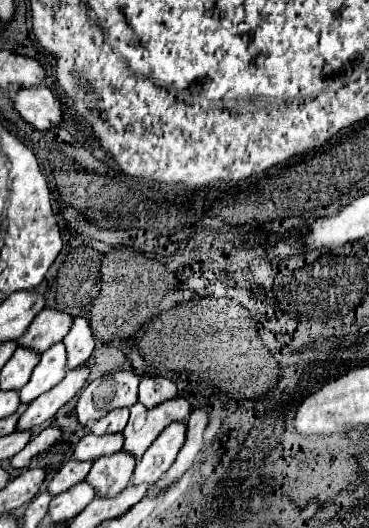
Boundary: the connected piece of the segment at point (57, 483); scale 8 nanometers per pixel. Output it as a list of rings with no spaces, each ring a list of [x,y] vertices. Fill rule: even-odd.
[[[79,460],[79,462],[67,462],[67,464],[63,464],[63,466],[57,470],[57,474],[53,476],[53,480],[49,482],[47,490],[49,490],[53,496],[57,496],[59,492],[71,488],[73,484],[81,482],[81,480],[89,474],[91,464],[93,464],[91,460]]]

